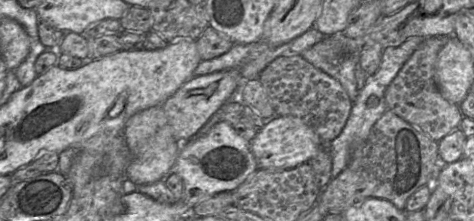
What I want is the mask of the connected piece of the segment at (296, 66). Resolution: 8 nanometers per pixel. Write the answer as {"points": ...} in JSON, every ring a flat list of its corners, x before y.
{"points":[[303,56,277,57,257,78,265,88,276,116,290,115,301,119,324,144,330,143,342,132,353,102,339,81,314,67]]}

